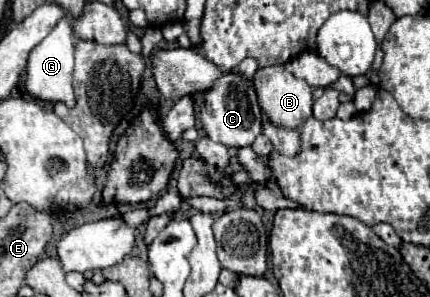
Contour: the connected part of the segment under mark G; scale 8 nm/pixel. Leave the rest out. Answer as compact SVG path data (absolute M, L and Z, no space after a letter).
M71 16L61 18L55 28L47 34L47 38L37 44L29 52L29 62L27 62L27 80L25 88L31 96L47 102L65 102L69 108L75 104L73 96L73 26L71 26Z

